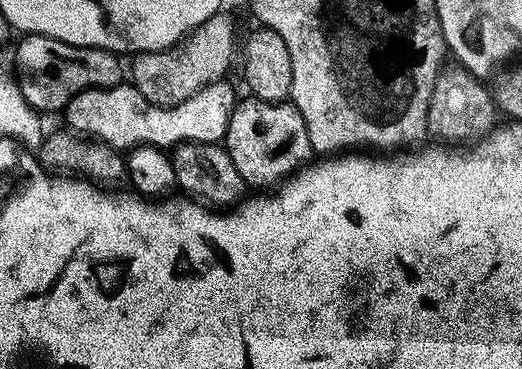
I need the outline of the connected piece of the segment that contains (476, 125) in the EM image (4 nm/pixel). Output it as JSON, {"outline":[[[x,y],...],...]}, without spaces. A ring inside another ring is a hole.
{"outline":[[[448,65],[441,70],[438,81],[434,81],[434,93],[430,93],[429,136],[437,135],[437,140],[448,145],[468,145],[492,130],[498,121],[498,108],[491,90],[480,83],[483,82],[462,66]]]}

